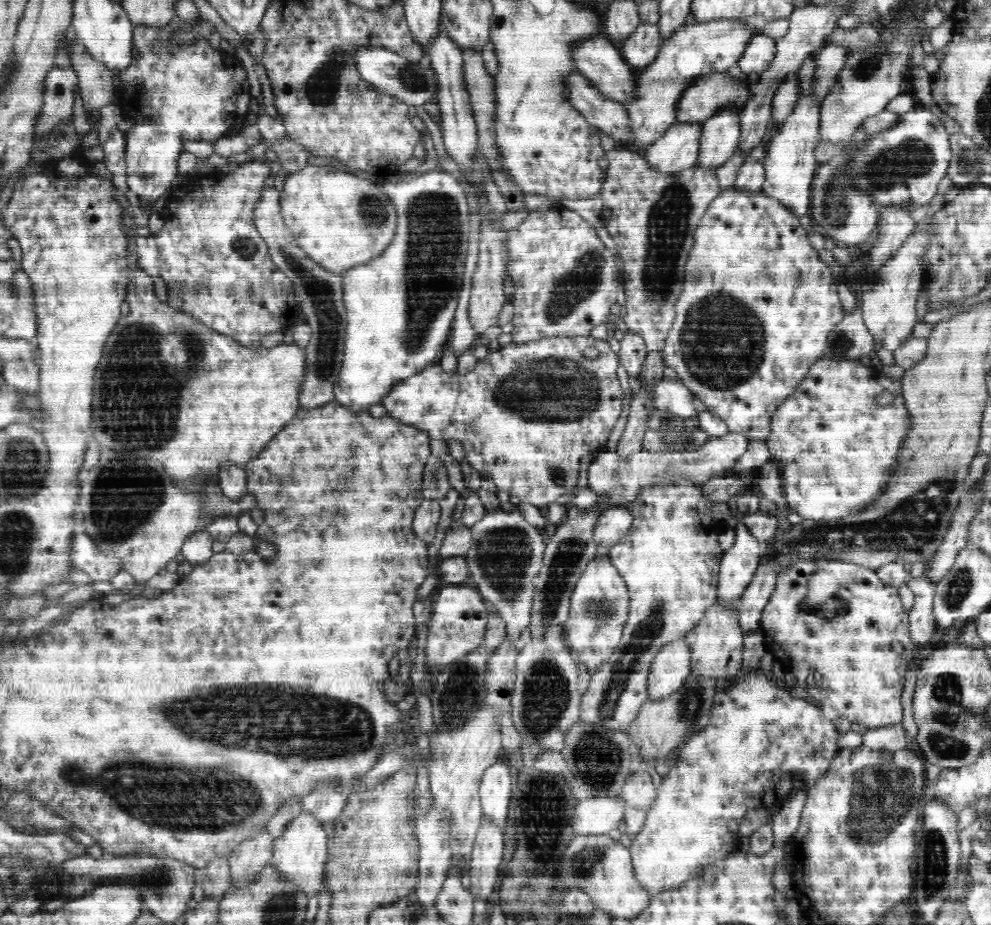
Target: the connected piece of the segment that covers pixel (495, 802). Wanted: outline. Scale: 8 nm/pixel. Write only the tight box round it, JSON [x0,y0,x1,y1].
[479,759,513,833]

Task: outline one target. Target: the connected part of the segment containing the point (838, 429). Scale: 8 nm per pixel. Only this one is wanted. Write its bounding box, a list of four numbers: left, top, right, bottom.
[766,356,910,520]

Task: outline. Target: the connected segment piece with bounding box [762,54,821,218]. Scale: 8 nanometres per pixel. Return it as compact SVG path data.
M816 54L805 58L797 72L800 94L790 116L782 124L782 130L776 132L768 146L768 154L763 159L763 168L766 172L766 181L763 185L764 192L770 199L791 212L791 215L804 216L810 208L813 199L814 176L819 168L819 163L814 157L814 149L820 140L820 107L818 101L812 97L812 82L814 82L814 68L816 68Z

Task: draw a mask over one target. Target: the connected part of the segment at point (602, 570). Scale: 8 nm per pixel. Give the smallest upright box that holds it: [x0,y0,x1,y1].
[564,555,630,676]

